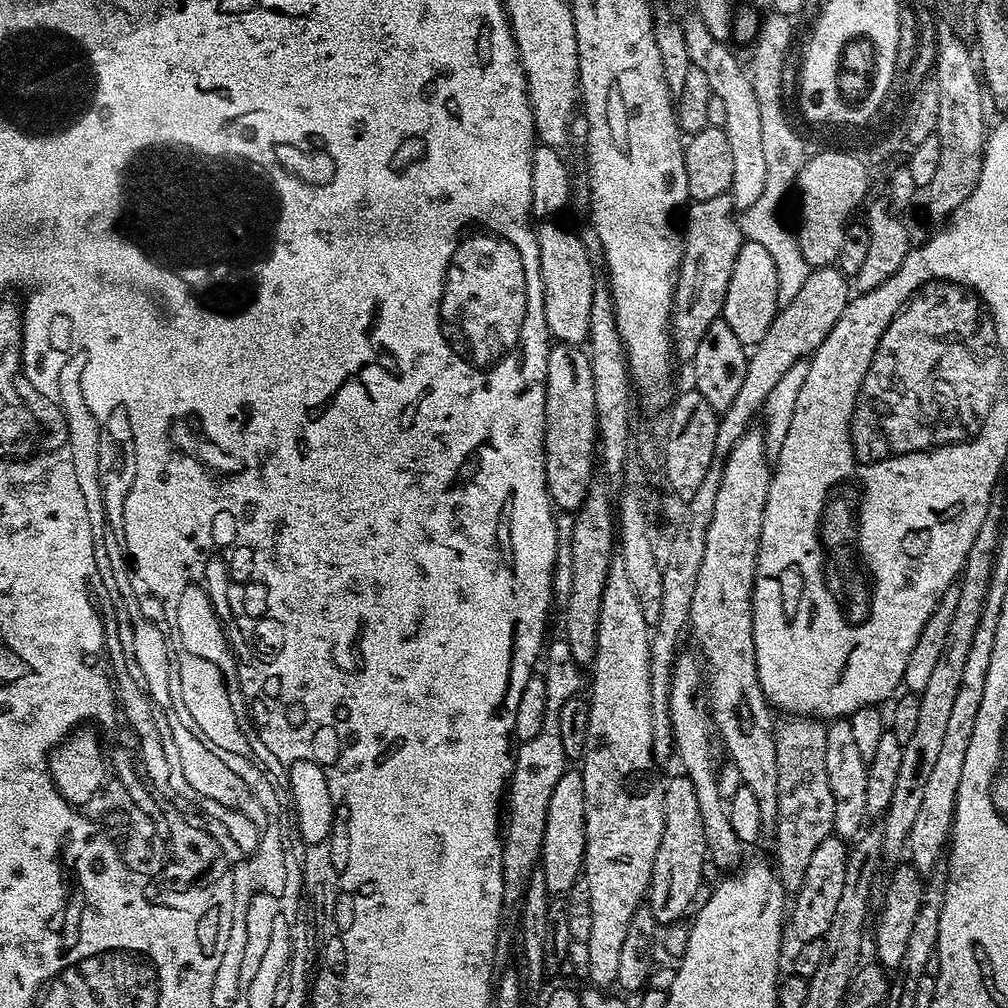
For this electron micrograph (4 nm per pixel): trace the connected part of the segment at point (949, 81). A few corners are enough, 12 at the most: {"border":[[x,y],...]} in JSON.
{"border":[[961,37],[936,42],[940,150],[926,195],[947,221],[974,190],[986,96]]}

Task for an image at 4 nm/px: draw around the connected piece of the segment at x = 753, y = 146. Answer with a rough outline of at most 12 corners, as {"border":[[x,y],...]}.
{"border":[[695,14],[692,66],[726,105],[733,205],[762,198],[766,157],[751,75]]}

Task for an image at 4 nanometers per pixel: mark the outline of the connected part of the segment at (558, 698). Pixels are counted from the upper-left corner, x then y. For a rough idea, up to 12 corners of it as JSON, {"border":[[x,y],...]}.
{"border":[[565,637],[544,654],[543,728],[515,751],[502,838],[503,906],[539,867],[551,791],[567,771],[560,712],[581,693]]}

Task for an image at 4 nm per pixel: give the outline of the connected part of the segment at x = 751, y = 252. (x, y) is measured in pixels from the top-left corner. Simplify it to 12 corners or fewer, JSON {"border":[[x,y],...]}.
{"border":[[759,242],[734,258],[722,313],[738,342],[762,342],[780,309],[778,269]]}

